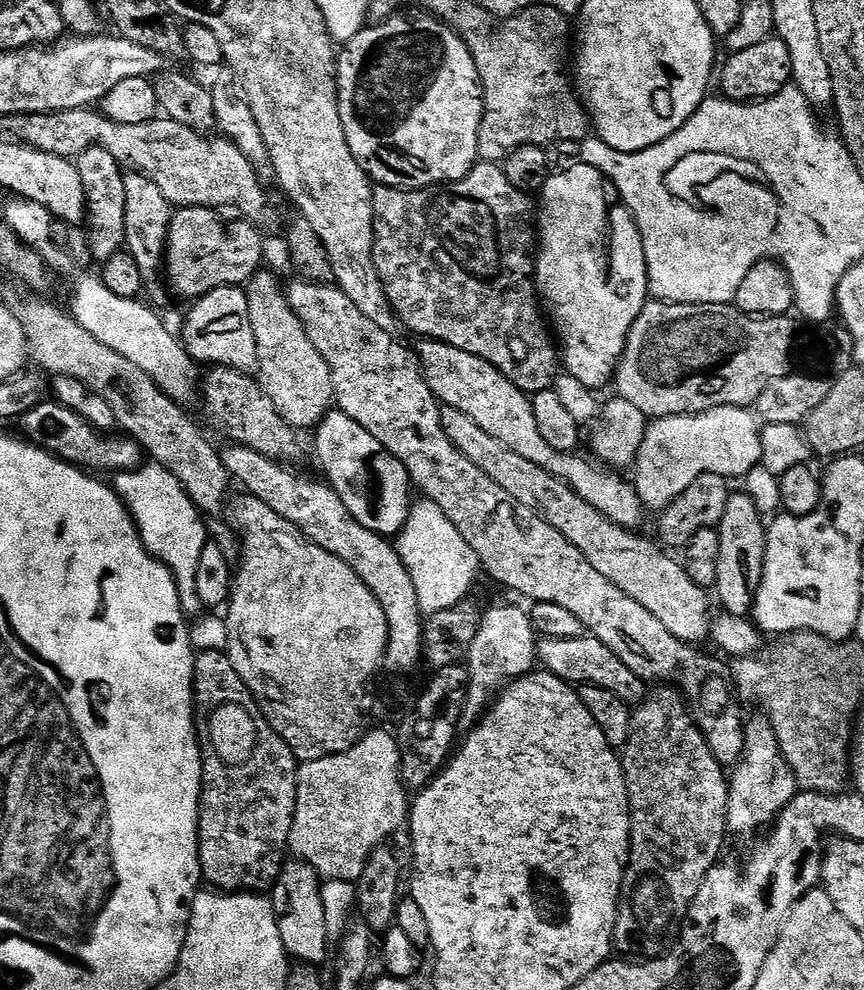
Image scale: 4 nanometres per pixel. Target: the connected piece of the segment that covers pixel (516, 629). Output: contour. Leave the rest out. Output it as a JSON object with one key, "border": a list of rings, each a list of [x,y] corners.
{"border":[[[496,604],[488,609],[485,607],[480,618],[480,627],[472,636],[466,657],[468,693],[464,699],[464,713],[460,716],[461,725],[475,725],[489,711],[494,697],[501,689],[513,680],[529,675],[537,664],[538,637],[532,629],[531,615],[525,609],[523,612],[512,604]]]}

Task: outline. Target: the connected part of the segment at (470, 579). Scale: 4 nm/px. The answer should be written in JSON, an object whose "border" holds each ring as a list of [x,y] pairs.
{"border":[[[427,498],[417,499],[413,503],[406,526],[395,545],[414,582],[414,590],[418,590],[418,606],[425,617],[465,603],[467,596],[464,595],[471,590],[476,575],[482,572],[478,554],[466,546],[466,538],[454,530],[454,522],[446,518],[444,511]]]}

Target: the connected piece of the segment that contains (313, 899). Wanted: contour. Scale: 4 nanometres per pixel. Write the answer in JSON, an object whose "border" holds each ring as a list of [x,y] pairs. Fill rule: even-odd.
{"border":[[[289,859],[270,889],[272,909],[278,922],[278,934],[282,934],[282,946],[293,961],[320,966],[328,956],[328,927],[326,909],[322,906],[320,886],[322,877],[303,860]]]}

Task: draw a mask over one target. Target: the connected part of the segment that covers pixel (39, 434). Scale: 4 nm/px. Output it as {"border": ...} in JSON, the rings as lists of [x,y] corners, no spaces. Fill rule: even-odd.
{"border":[[[49,398],[44,403],[34,406],[34,410],[27,412],[22,418],[24,424],[23,435],[39,448],[45,448],[52,456],[74,464],[77,468],[91,470],[96,474],[112,472],[119,474],[139,468],[145,463],[146,453],[138,441],[127,434],[109,434],[98,431],[82,414],[74,414],[66,406],[57,404],[55,399]],[[93,468],[93,469],[92,469]]]}

